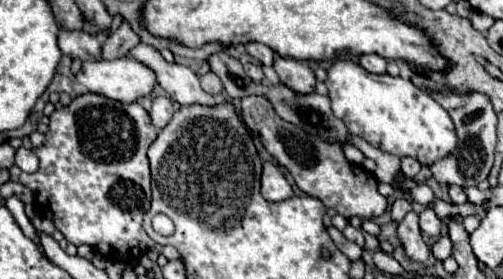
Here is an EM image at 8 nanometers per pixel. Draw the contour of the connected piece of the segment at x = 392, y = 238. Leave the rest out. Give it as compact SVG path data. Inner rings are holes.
M390 222L386 225L382 225L381 232L377 238L379 241L389 241L394 248L398 248L400 246L400 243L397 237L397 223Z

